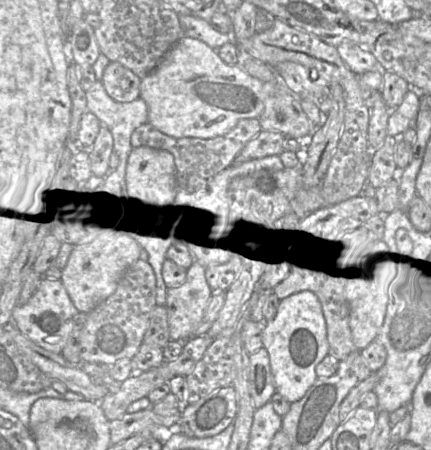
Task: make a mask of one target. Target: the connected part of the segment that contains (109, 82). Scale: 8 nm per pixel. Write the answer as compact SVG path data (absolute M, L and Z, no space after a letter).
M110 62L102 74L101 83L115 101L125 103L140 98L142 79L118 62Z

